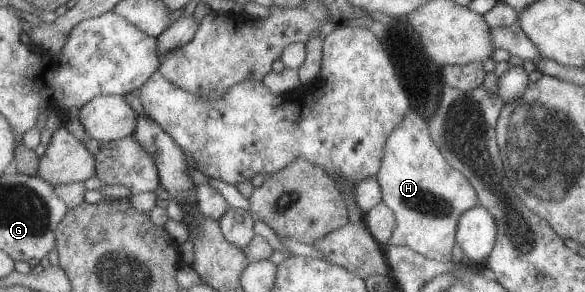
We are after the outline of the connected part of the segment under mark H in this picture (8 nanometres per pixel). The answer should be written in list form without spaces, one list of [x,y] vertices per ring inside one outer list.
[[[409,110],[404,120],[392,131],[384,143],[384,154],[376,180],[382,191],[382,202],[391,208],[396,219],[388,245],[405,246],[427,259],[451,265],[453,247],[456,245],[458,220],[467,210],[474,208],[478,203],[477,192],[471,187],[467,178],[452,168],[439,148],[431,139],[427,120],[419,116],[417,110]]]

